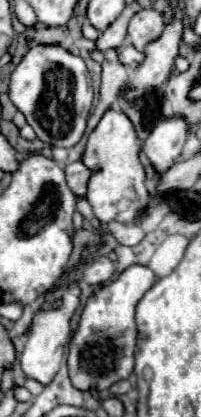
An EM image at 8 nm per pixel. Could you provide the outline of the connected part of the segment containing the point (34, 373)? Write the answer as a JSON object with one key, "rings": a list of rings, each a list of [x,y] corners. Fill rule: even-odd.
{"rings":[[[72,284],[62,298],[62,308],[60,310],[38,312],[34,316],[32,334],[28,336],[28,342],[26,342],[22,360],[20,360],[20,366],[26,374],[26,378],[36,380],[42,386],[48,386],[52,382],[52,378],[56,376],[56,370],[60,368],[60,362],[64,358],[64,344],[70,338],[70,318],[72,318],[74,310],[78,308],[78,296],[80,296],[80,288],[78,288],[78,284]]]}

